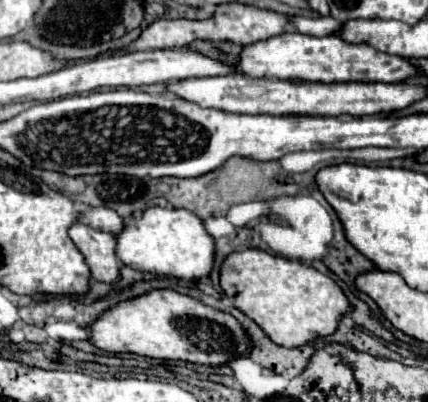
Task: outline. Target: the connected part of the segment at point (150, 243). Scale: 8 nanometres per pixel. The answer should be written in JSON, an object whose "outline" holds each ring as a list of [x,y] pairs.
{"outline":[[[147,208],[143,218],[129,218],[117,238],[117,256],[131,266],[153,276],[175,276],[181,280],[207,278],[215,264],[215,242],[201,218],[179,208]]]}

